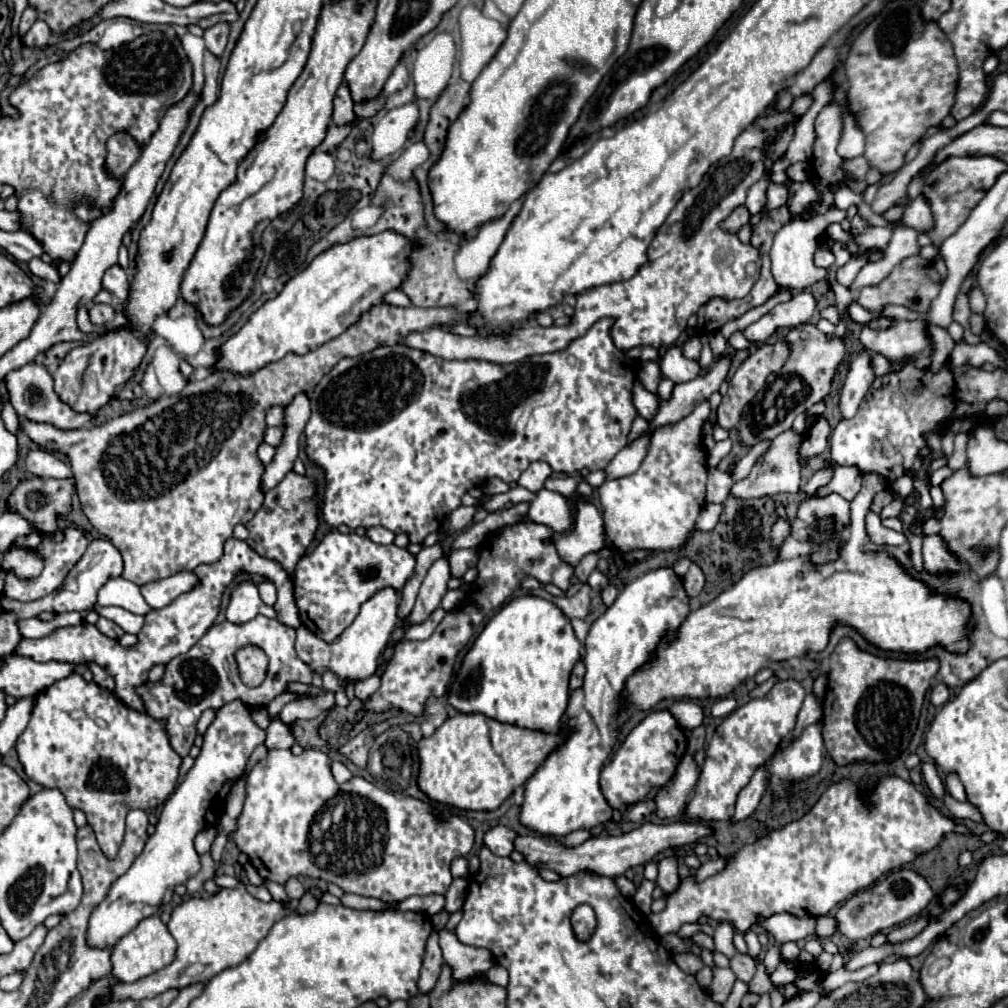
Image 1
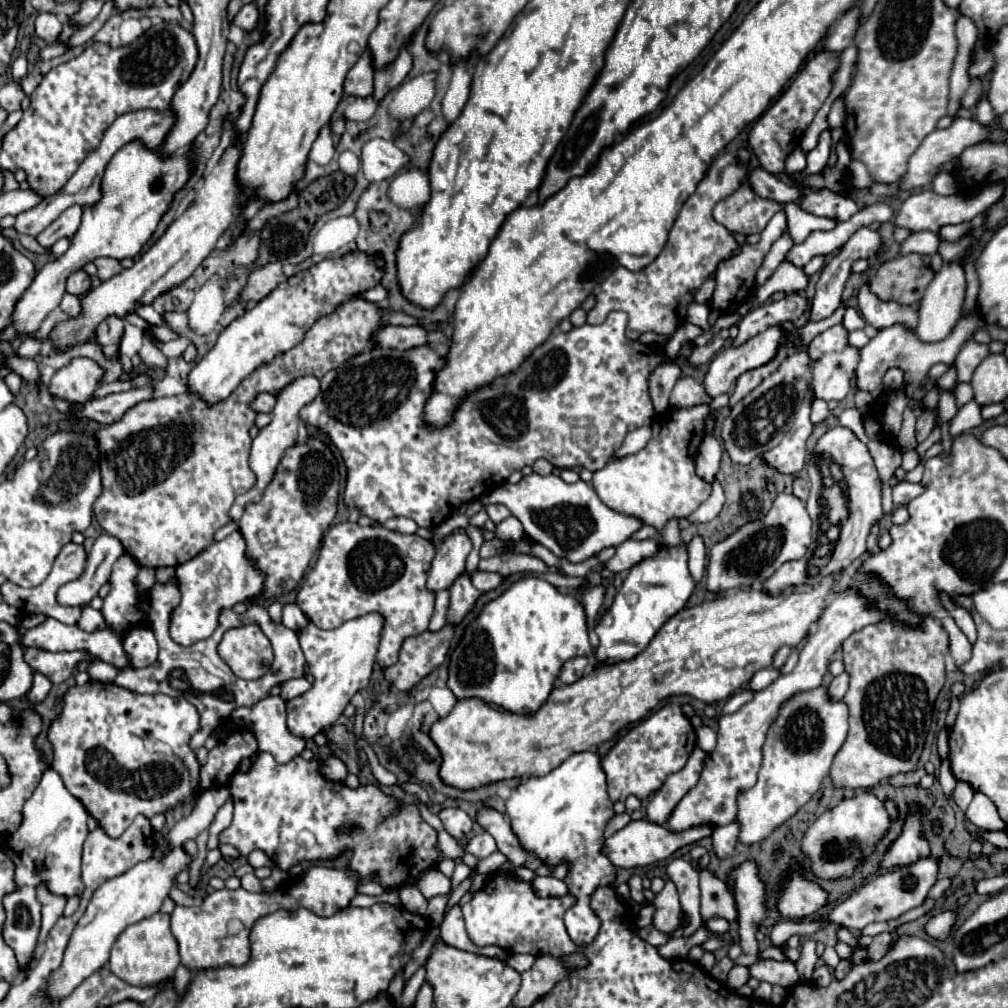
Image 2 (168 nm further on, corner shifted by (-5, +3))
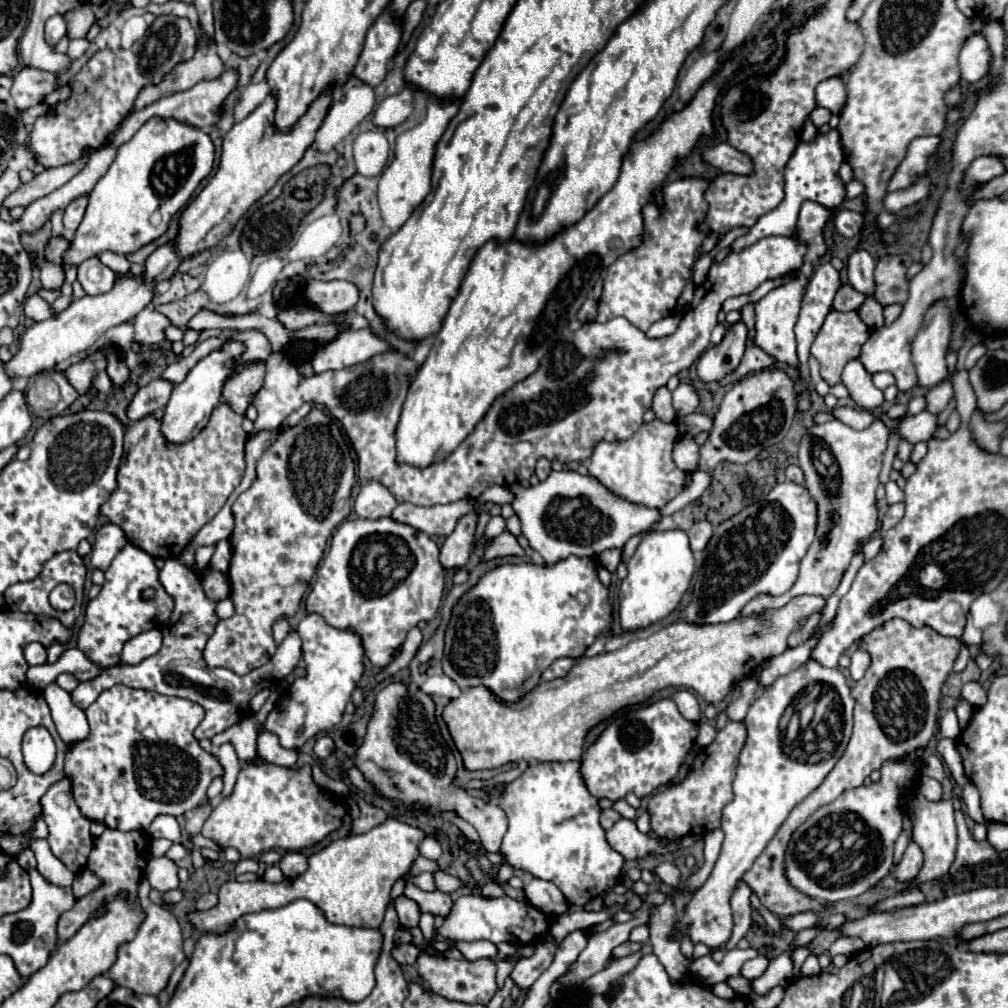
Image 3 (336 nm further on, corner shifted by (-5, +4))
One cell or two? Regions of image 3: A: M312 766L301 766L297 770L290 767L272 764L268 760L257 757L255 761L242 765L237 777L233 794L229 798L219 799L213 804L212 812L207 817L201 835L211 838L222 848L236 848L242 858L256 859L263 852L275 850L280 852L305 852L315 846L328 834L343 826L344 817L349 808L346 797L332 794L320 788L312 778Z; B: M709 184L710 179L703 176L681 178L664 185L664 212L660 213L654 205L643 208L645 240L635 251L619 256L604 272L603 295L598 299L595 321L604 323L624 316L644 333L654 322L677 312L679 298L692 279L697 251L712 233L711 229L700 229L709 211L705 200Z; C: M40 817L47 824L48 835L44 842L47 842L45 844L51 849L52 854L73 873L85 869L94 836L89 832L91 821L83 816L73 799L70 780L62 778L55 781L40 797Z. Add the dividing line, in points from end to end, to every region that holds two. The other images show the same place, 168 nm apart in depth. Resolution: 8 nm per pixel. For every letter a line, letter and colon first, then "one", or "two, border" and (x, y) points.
A: one
B: one
C: one

